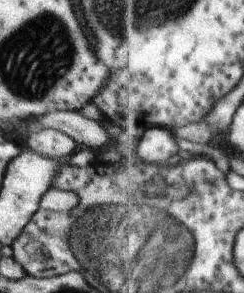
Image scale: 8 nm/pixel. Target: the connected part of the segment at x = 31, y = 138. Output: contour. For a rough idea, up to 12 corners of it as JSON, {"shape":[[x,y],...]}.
{"shape":[[56,129],[32,130],[24,140],[36,154],[62,159],[76,144]]}

